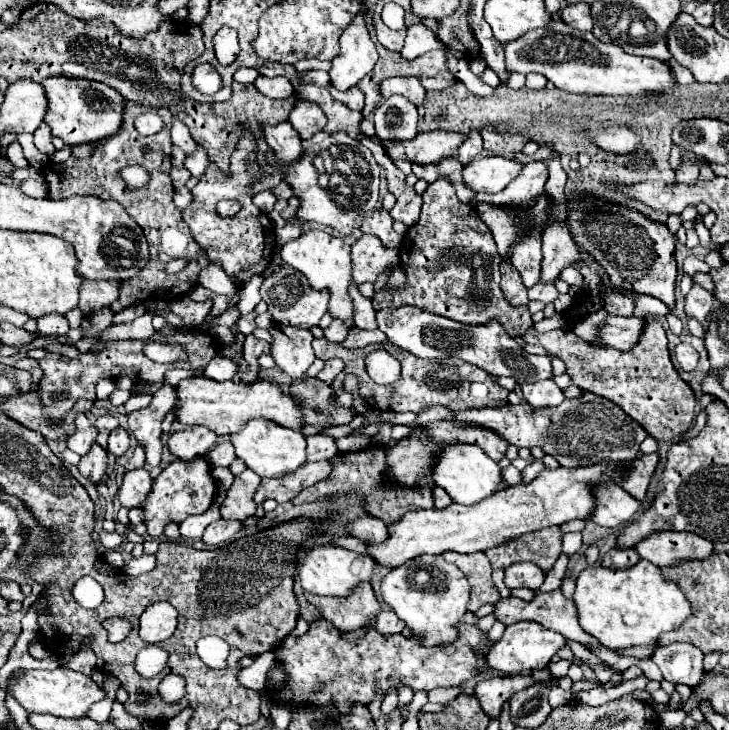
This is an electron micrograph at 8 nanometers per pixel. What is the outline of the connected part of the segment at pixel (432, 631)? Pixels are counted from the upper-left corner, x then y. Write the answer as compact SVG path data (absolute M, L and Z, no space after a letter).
M420 555L418 559L410 559L408 563L392 569L382 579L382 599L390 609L406 621L406 625L414 631L414 637L422 639L424 645L440 645L456 639L458 629L454 627L466 613L466 603L470 597L468 579L464 573L446 563L444 557L436 555Z

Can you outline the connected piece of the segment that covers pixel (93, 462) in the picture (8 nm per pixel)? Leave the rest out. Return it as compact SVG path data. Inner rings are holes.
M98 443L92 445L90 453L86 453L86 455L80 459L78 469L80 469L80 473L82 473L88 481L98 483L98 481L104 477L104 473L106 473L106 453L104 453L104 449L102 449Z

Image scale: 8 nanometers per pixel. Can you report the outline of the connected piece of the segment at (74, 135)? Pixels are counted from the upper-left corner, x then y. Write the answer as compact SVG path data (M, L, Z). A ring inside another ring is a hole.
M46 77L40 83L46 89L48 109L44 123L50 127L54 137L60 137L66 145L82 145L94 143L114 135L122 125L124 97L116 93L112 87L88 81L88 79L70 79L70 77Z

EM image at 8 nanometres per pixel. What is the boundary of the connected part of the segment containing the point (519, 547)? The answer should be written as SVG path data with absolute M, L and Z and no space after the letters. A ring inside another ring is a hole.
M550 527L504 541L502 545L488 549L486 557L492 561L494 569L504 569L518 561L530 561L538 565L544 573L548 573L554 567L560 553L562 553L562 529Z

